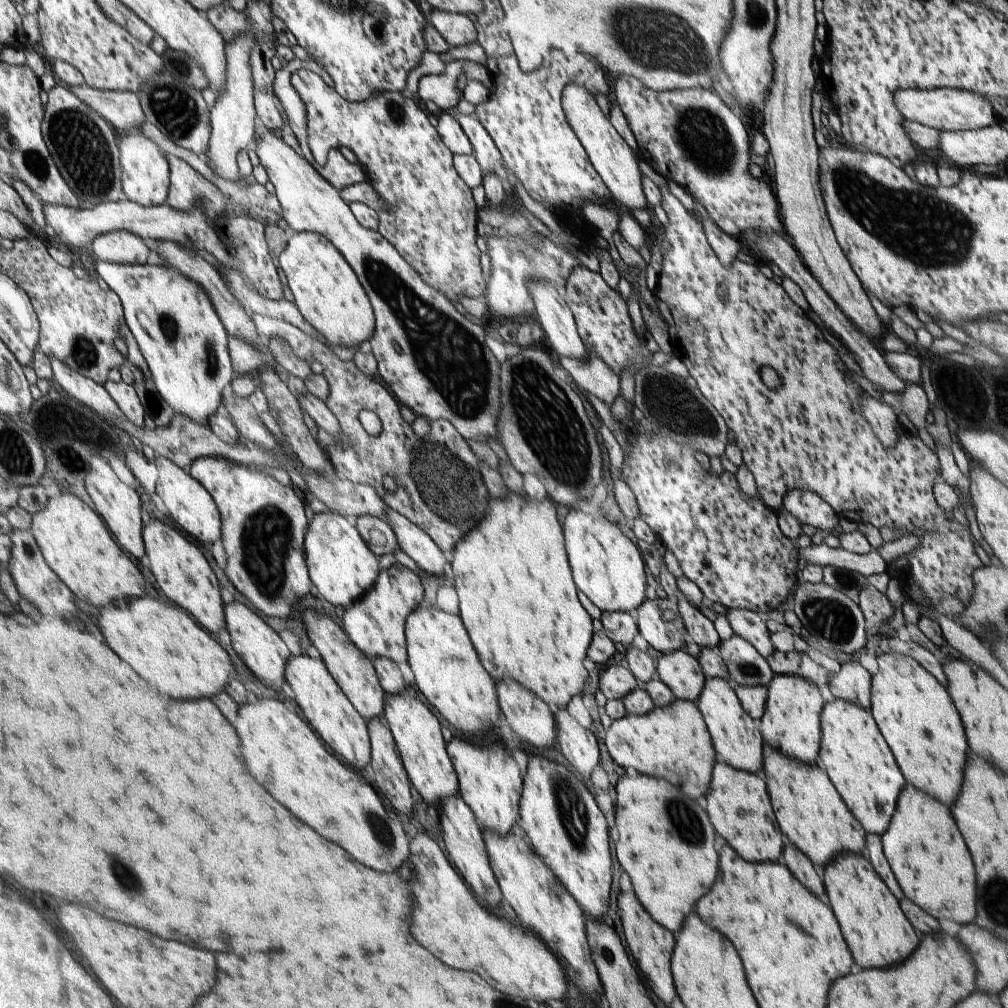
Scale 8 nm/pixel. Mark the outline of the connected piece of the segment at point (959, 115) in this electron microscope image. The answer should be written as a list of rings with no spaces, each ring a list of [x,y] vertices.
[[[900,89],[894,93],[896,110],[906,121],[916,121],[939,131],[973,131],[999,124],[990,100],[964,89]]]

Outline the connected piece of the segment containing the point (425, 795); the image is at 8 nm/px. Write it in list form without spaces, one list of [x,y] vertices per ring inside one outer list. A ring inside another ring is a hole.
[[[404,688],[399,693],[387,694],[384,720],[396,741],[410,782],[434,813],[446,797],[460,795],[459,780],[447,753],[447,742],[442,737],[438,718],[426,707],[426,702],[422,702],[422,698],[417,698],[414,693],[414,690]]]

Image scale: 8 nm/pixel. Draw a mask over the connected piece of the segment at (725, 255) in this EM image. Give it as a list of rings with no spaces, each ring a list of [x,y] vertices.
[[[696,198],[693,199],[696,209],[703,217],[701,223],[704,235],[706,235],[706,241],[710,244],[720,263],[723,266],[730,266],[734,259],[736,259],[736,255],[740,249],[738,239],[719,228],[714,220],[710,218],[703,204],[700,204]]]

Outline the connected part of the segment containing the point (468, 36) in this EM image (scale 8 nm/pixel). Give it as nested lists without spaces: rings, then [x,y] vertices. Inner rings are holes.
[[[433,9],[429,14],[431,27],[446,39],[449,48],[466,46],[477,41],[475,24],[466,15]]]

